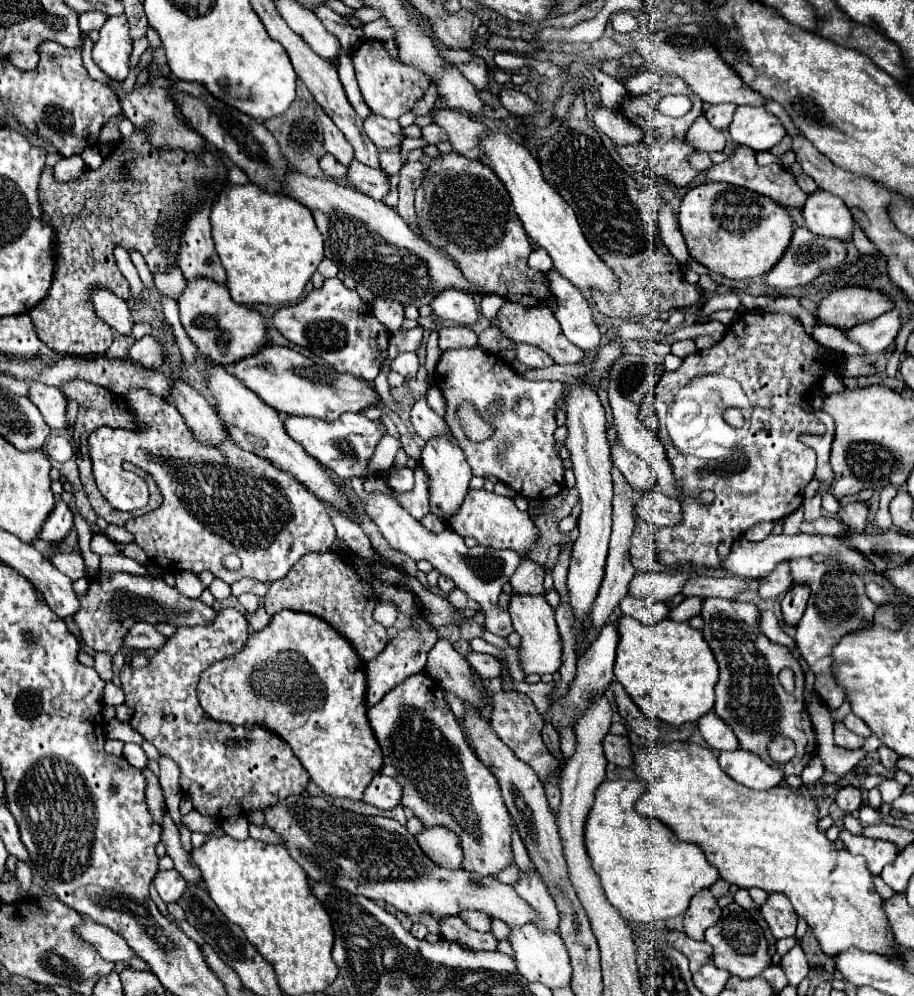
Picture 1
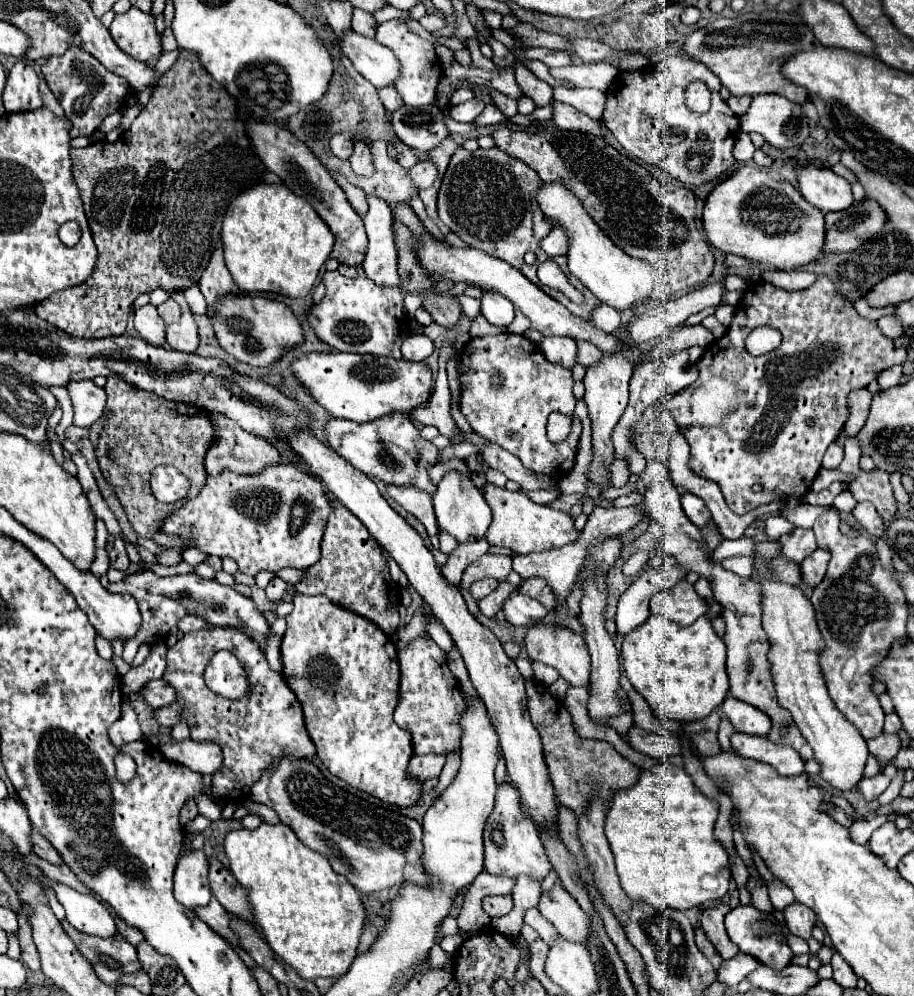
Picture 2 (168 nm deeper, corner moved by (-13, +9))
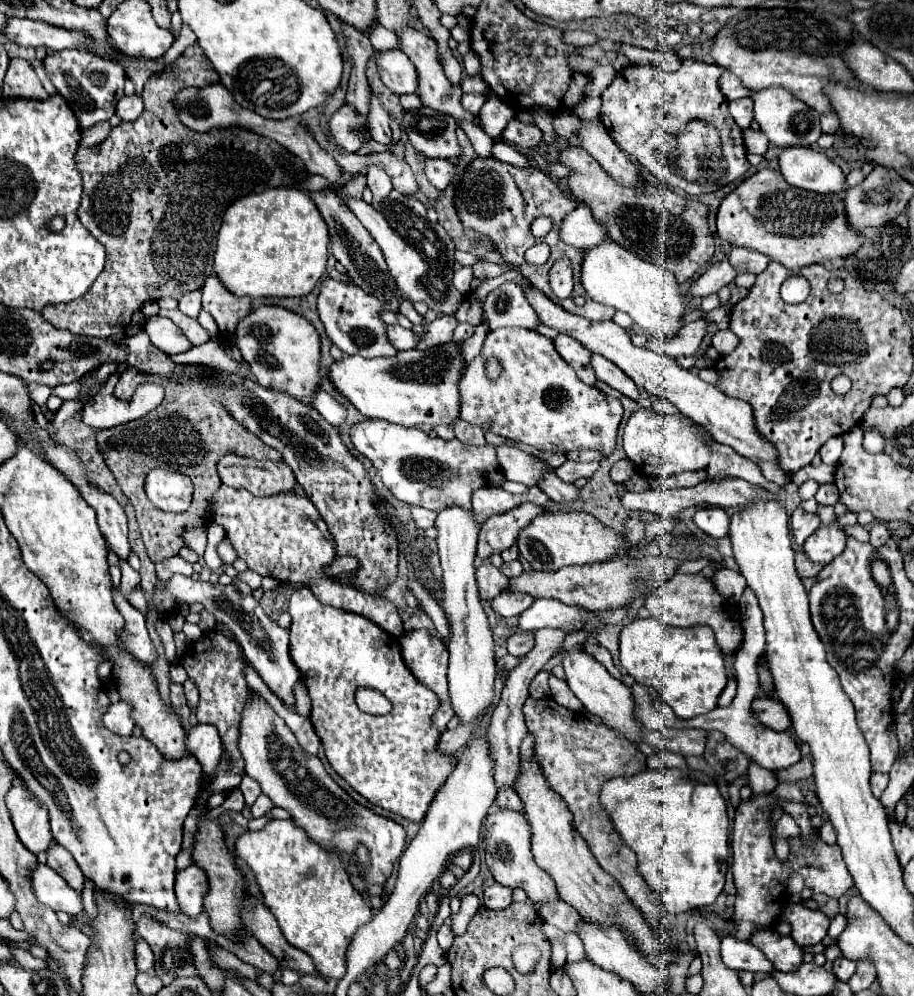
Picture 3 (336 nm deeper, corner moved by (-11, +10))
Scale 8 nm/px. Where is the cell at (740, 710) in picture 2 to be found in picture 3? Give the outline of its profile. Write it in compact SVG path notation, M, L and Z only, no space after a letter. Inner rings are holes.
M756 697L752 701L752 713L758 723L764 727L770 727L774 731L788 731L790 729L790 717L786 715L786 709L778 703L774 697Z

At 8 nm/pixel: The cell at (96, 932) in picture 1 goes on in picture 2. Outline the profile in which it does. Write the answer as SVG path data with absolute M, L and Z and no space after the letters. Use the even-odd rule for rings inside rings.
M52 882L52 890L58 902L66 910L66 920L84 934L94 934L100 938L116 936L116 924L106 906L102 906L94 896L80 894L70 886Z

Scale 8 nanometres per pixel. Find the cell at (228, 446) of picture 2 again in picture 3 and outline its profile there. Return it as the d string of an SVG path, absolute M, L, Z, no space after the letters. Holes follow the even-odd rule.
M224 455L218 461L218 475L224 485L244 487L258 497L292 491L296 485L294 473L284 463L244 455Z

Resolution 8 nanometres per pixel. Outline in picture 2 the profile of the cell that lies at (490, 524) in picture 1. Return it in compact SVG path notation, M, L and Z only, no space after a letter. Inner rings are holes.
M486 484L484 498L492 508L492 524L486 532L486 538L492 540L494 546L506 546L516 554L530 554L562 548L566 544L574 544L580 538L580 530L574 528L574 518L568 512L534 504L522 492L510 492L506 488Z

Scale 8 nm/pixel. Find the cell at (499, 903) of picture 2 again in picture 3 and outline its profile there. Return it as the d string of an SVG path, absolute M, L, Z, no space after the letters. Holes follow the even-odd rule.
M500 883L486 887L486 891L484 891L484 907L486 909L500 911L500 909L506 909L510 903L512 903L512 889L510 887L504 887Z

